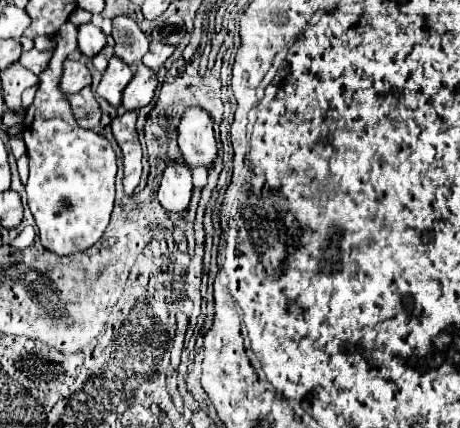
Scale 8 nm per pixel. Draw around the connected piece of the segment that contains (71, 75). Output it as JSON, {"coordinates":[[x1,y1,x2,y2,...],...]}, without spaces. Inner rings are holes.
{"coordinates":[[65,61,65,71,63,71,63,79,61,79,61,91,65,95,69,93,77,93,83,87,91,85,91,71,87,69,85,61]]}

